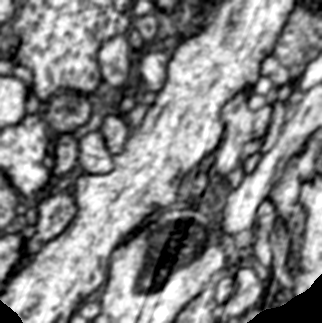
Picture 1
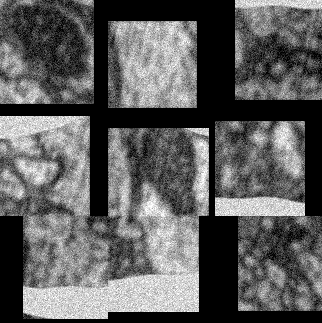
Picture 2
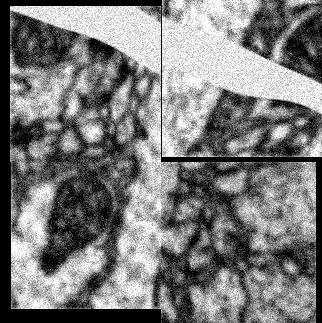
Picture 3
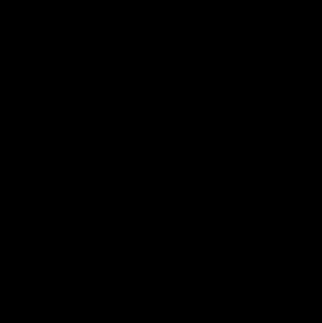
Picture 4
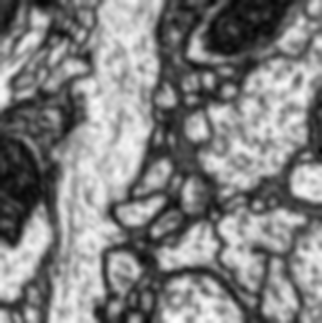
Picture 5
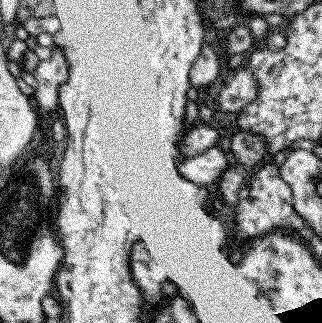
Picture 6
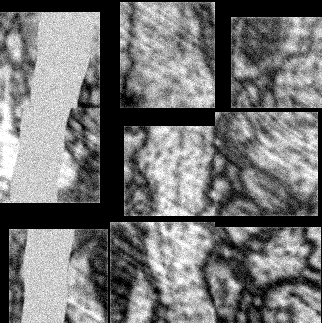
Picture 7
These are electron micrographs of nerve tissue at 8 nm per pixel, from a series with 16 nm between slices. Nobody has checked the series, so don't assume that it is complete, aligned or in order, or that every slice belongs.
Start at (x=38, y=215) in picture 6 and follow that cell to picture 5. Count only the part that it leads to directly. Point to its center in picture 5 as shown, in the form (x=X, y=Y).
(x=8, y=222)

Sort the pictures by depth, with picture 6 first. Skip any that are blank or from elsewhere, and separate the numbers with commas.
6, 1, 7, 5, 2, 3

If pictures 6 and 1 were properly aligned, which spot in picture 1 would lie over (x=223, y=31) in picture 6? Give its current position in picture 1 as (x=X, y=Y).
(x=162, y=32)

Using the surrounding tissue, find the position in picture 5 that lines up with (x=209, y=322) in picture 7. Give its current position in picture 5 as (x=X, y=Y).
(x=96, y=296)

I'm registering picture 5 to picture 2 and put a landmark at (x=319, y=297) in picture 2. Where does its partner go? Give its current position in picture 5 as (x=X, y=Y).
(x=9, y=76)

